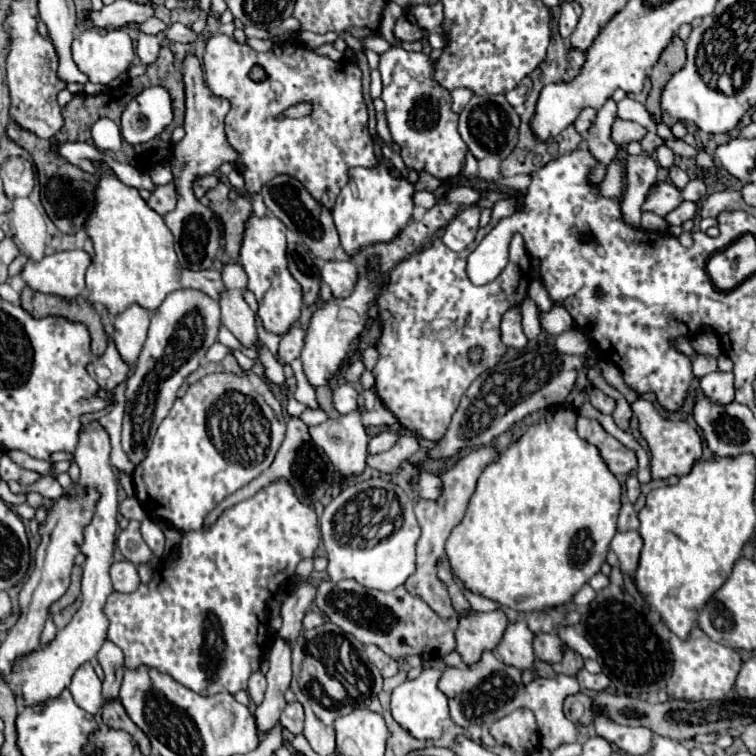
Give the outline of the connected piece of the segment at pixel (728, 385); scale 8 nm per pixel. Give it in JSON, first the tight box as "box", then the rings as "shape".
{"box":[700,371,734,403],"shape":[[[714,371],[700,379],[700,387],[704,395],[708,395],[716,403],[734,401],[734,373],[732,371]]]}

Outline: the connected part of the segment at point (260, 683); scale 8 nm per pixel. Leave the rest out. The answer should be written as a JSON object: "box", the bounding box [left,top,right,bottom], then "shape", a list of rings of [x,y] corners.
{"box":[248,671,266,705],"shape":[[[256,671],[248,683],[248,695],[256,705],[260,705],[260,701],[264,699],[264,689],[266,689],[266,677],[262,671]]]}

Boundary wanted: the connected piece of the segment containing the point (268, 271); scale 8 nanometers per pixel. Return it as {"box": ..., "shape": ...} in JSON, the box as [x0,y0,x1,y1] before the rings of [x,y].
{"box":[240,213,302,335],"shape":[[[266,213],[264,217],[248,217],[240,247],[240,265],[248,275],[248,289],[256,295],[258,317],[262,319],[264,329],[274,335],[284,335],[300,317],[302,287],[288,271],[286,225],[278,217],[270,213]]]}

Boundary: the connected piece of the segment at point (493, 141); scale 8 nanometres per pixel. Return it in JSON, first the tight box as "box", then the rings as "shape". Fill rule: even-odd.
{"box":[458,95,520,159],"shape":[[[474,95],[460,113],[458,131],[476,159],[484,159],[490,155],[506,159],[518,143],[518,125],[520,117],[516,115],[514,107],[506,101],[504,95]]]}

